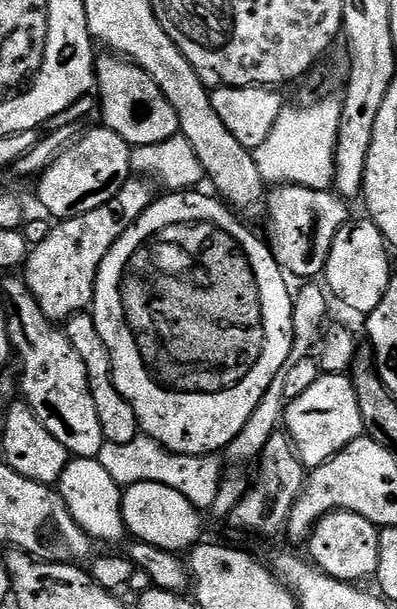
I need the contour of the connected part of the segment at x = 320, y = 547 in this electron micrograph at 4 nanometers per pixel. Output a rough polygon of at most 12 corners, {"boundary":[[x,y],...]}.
{"boundary":[[345,510],[321,518],[306,547],[339,582],[371,579],[380,530]]}

